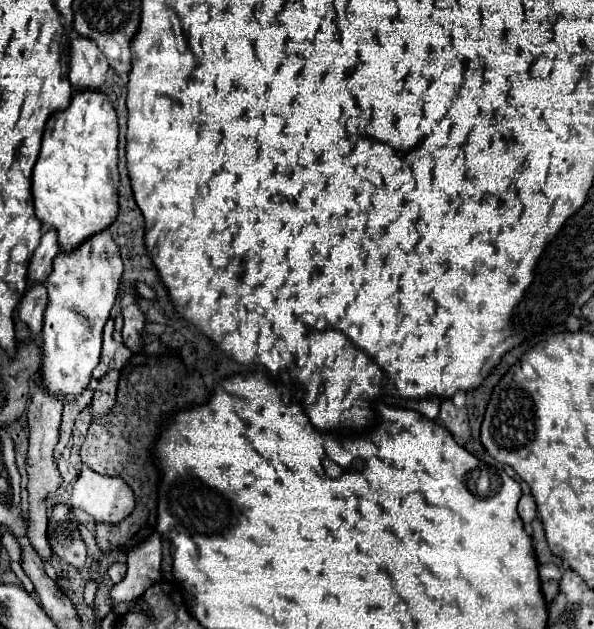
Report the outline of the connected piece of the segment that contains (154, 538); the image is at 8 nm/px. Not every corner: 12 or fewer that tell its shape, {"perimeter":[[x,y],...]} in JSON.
{"perimeter":[[162,536],[126,552],[128,572],[114,602],[140,598],[162,576]]}

